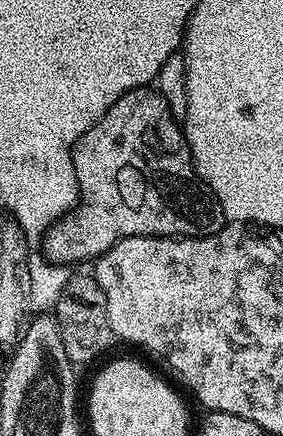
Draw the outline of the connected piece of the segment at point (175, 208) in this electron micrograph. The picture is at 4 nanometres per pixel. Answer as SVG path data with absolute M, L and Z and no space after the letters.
M153 88L129 90L123 96L119 96L119 100L115 100L115 104L111 104L111 108L107 108L105 115L74 146L73 163L75 164L79 201L70 213L66 214L64 218L57 219L43 235L43 243L45 242L44 257L54 264L85 262L88 258L96 260L102 254L107 253L116 242L122 242L125 238L180 238L182 236L186 238L205 238L208 234L217 234L223 228L221 206L212 192L201 185L201 179L197 177L197 172L193 169L193 157L189 151L189 146L184 140L182 127L179 125L178 119L177 122L173 119L173 114L169 111L164 96L156 94Z

